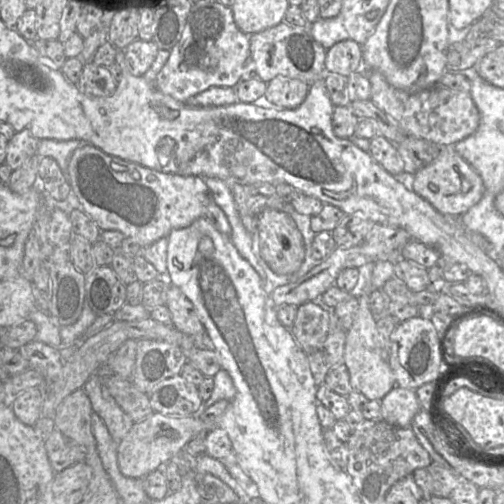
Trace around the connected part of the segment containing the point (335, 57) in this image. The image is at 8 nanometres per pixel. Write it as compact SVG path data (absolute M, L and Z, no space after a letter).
M344 40L327 49L325 57L326 74L348 77L363 67L362 46L352 40Z

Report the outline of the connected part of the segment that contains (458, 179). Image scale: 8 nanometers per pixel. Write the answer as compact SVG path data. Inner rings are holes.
M440 147L437 157L412 175L411 189L428 201L438 212L460 217L483 196L484 184L481 176L460 157L453 147Z

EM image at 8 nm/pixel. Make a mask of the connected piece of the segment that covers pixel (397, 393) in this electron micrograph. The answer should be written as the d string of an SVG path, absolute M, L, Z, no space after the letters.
M394 386L381 400L381 420L398 427L409 427L413 417L422 409L415 390Z

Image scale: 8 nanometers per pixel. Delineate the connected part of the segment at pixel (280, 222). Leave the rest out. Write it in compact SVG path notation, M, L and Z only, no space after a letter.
M264 209L258 232L261 256L275 274L292 274L300 268L305 258L304 240L289 214Z

